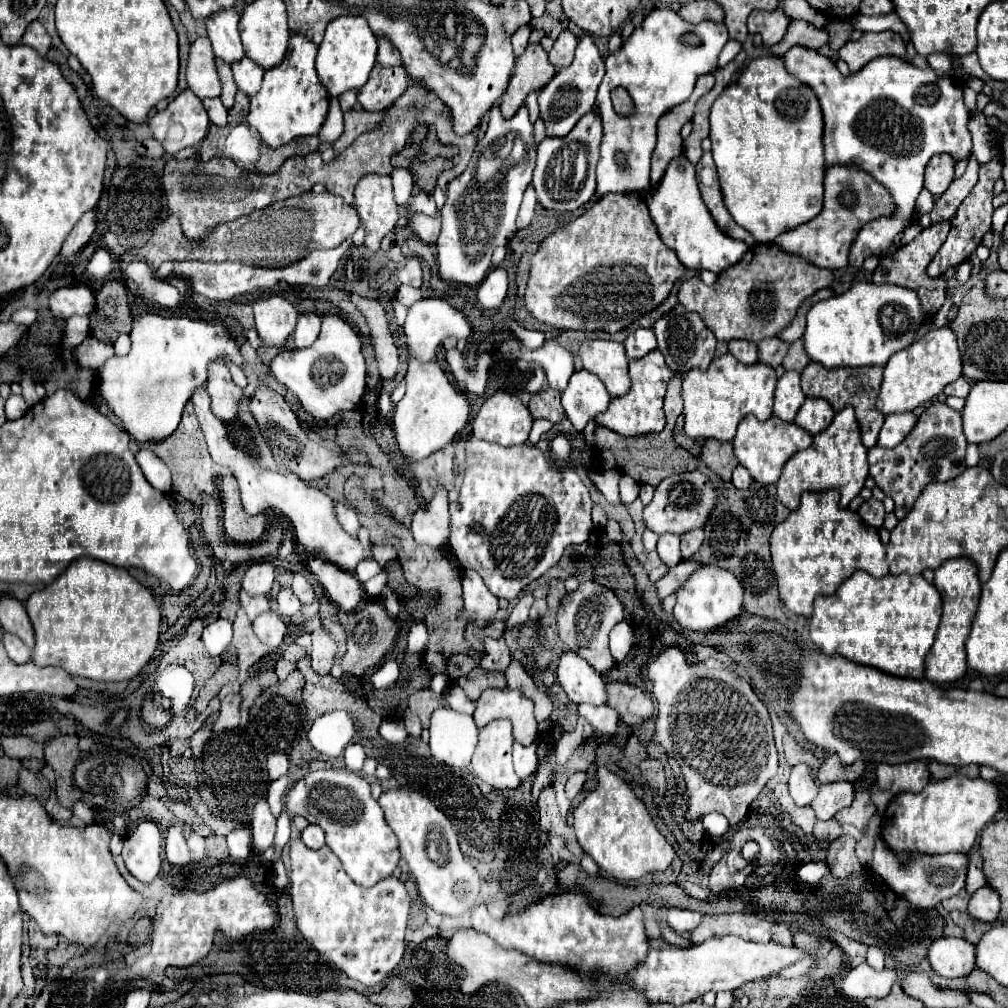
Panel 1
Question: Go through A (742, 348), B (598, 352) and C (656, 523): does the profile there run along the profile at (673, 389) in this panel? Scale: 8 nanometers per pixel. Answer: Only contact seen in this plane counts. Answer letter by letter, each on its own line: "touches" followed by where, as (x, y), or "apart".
A: apart
B: apart
C: touches (674, 474)

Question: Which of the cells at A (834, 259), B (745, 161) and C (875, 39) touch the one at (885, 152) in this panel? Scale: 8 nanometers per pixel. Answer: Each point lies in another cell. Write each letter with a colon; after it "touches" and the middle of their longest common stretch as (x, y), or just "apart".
A: touches (873, 218)
B: touches (818, 104)
C: touches (877, 58)

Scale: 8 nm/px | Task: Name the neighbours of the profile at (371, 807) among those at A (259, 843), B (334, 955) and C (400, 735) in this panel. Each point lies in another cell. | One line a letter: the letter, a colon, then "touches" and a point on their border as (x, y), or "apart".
A: touches (275, 831)
B: touches (348, 873)
C: apart

